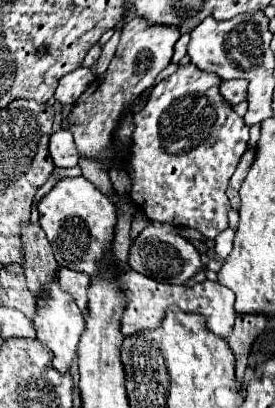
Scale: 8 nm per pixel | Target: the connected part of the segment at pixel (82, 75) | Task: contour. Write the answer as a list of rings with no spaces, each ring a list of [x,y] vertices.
[[[79,67],[79,69],[67,73],[65,77],[59,79],[59,85],[55,89],[55,99],[63,105],[65,103],[73,105],[93,79],[95,79],[95,73],[93,73],[93,69],[87,69],[87,67]]]

